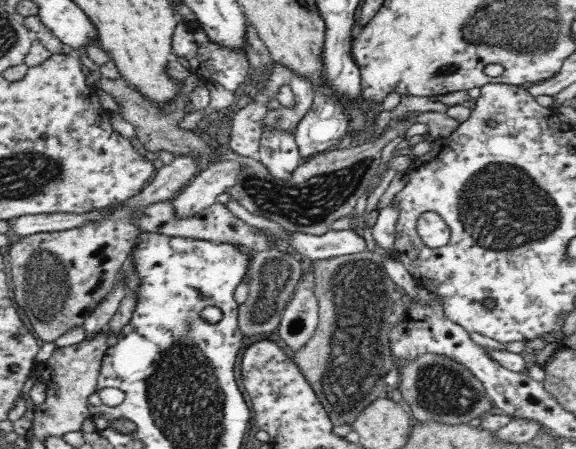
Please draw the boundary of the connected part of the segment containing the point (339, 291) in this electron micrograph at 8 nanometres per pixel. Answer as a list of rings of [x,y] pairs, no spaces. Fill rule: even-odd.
[[[364,251],[348,257],[313,260],[309,265],[314,274],[318,325],[312,337],[296,349],[293,359],[335,426],[354,423],[367,405],[384,397],[384,377],[398,366],[389,346],[389,319],[398,287],[381,265],[386,257]]]

